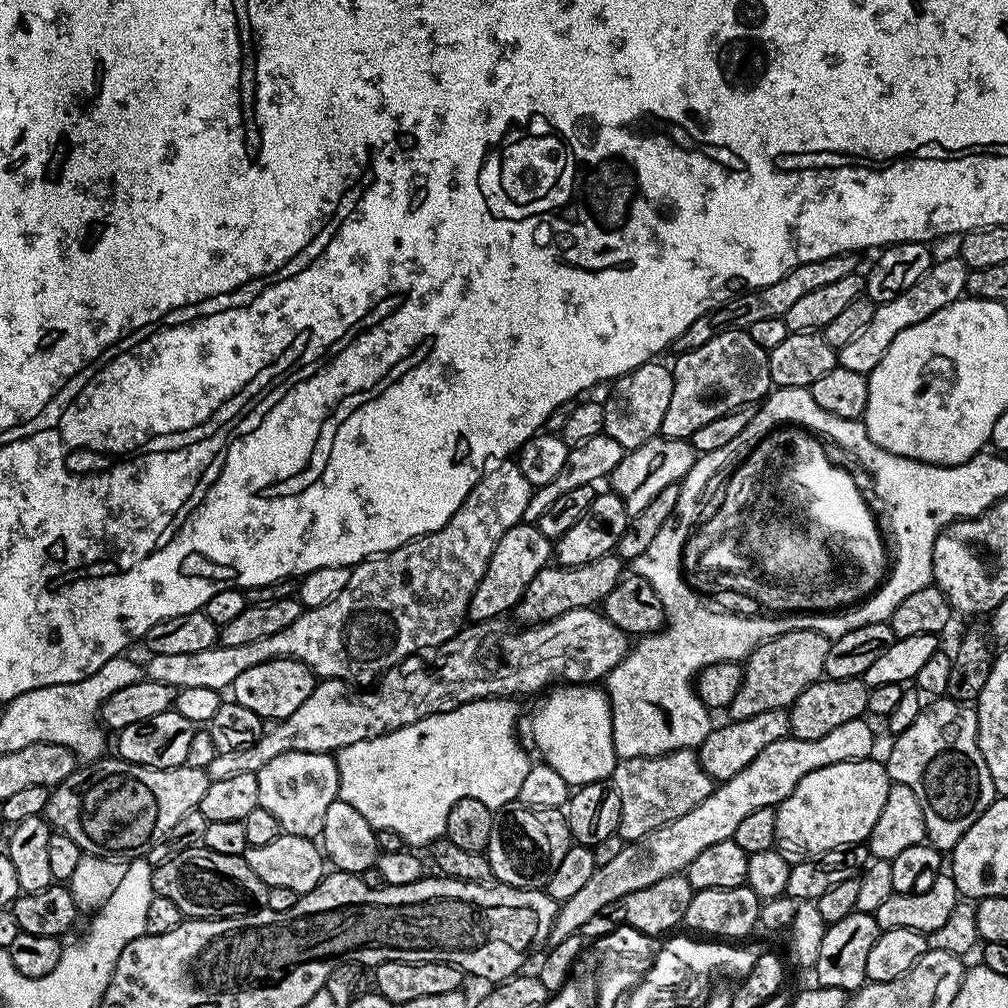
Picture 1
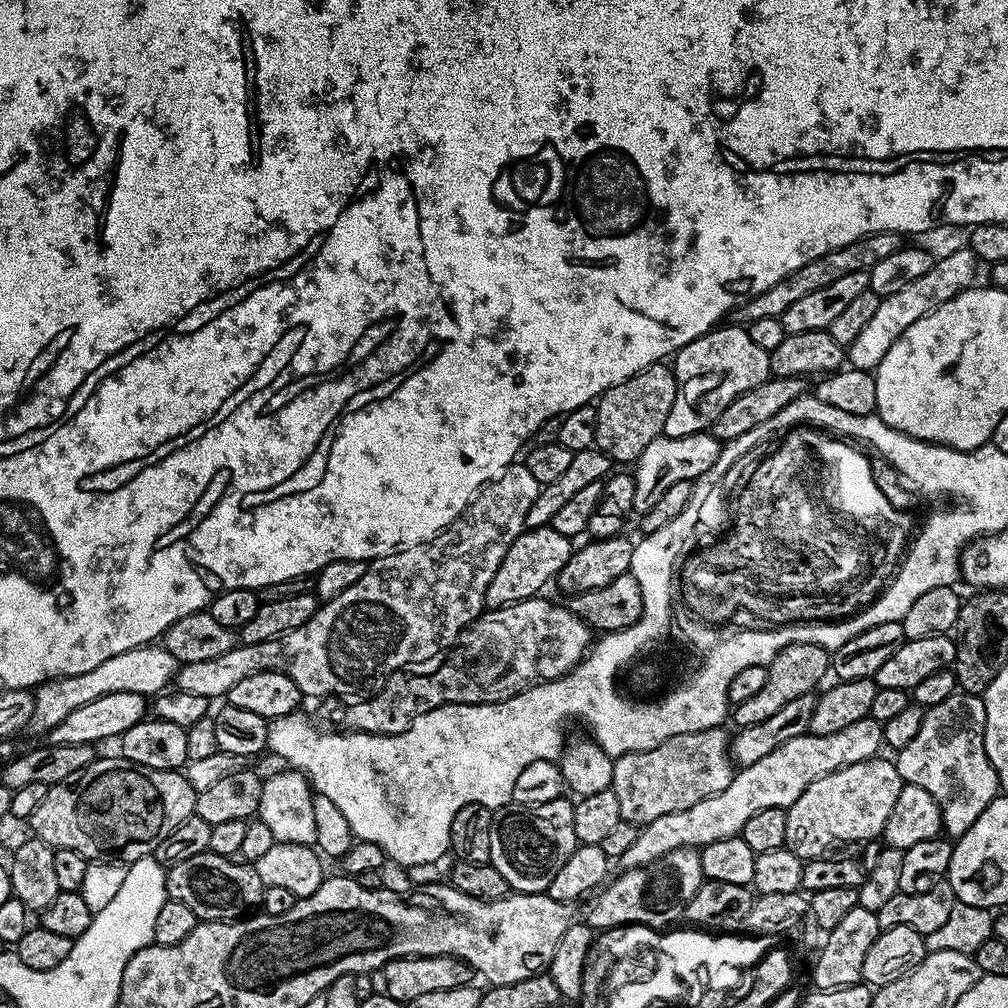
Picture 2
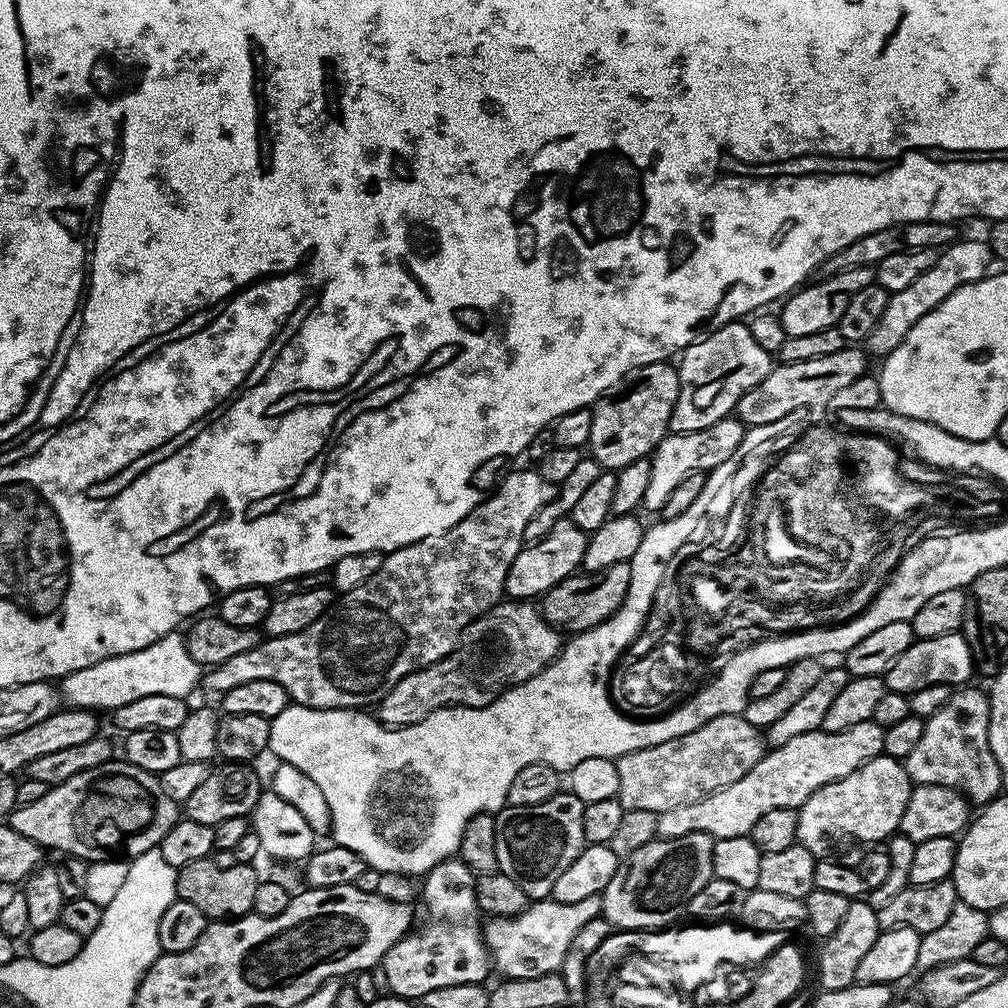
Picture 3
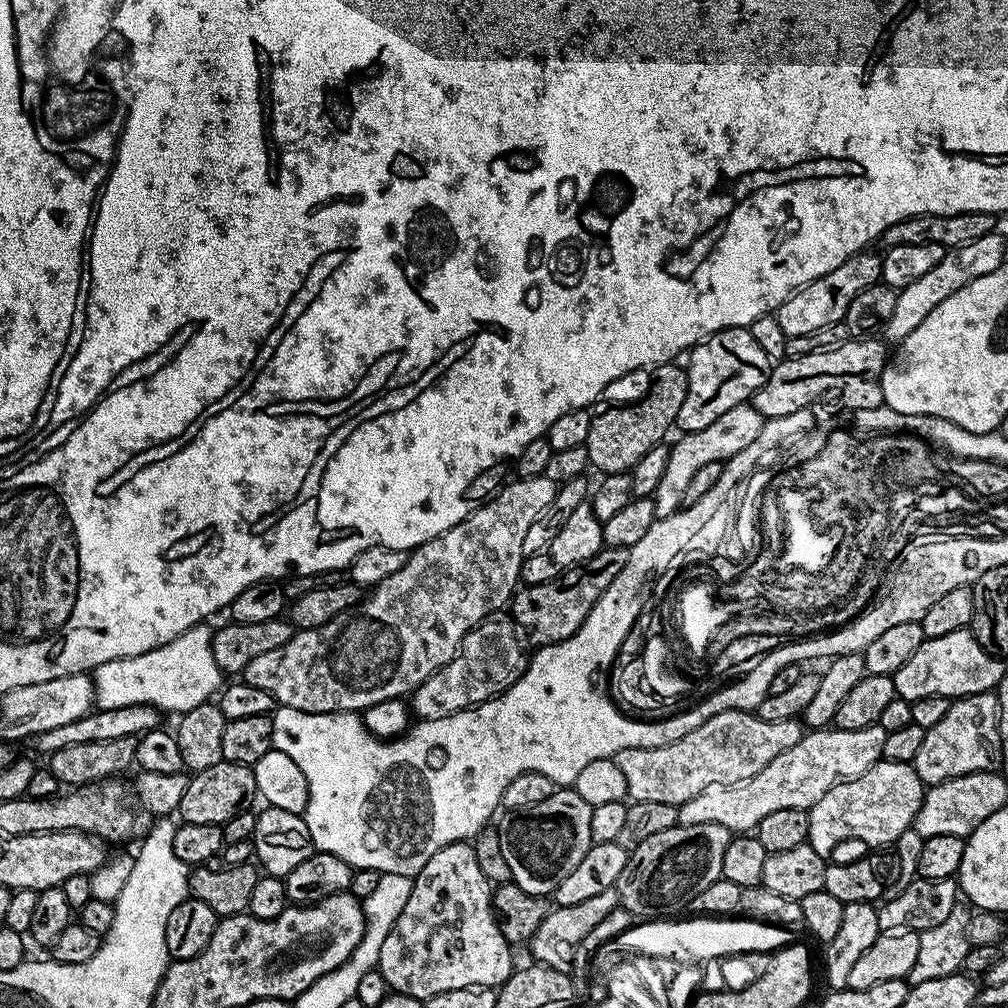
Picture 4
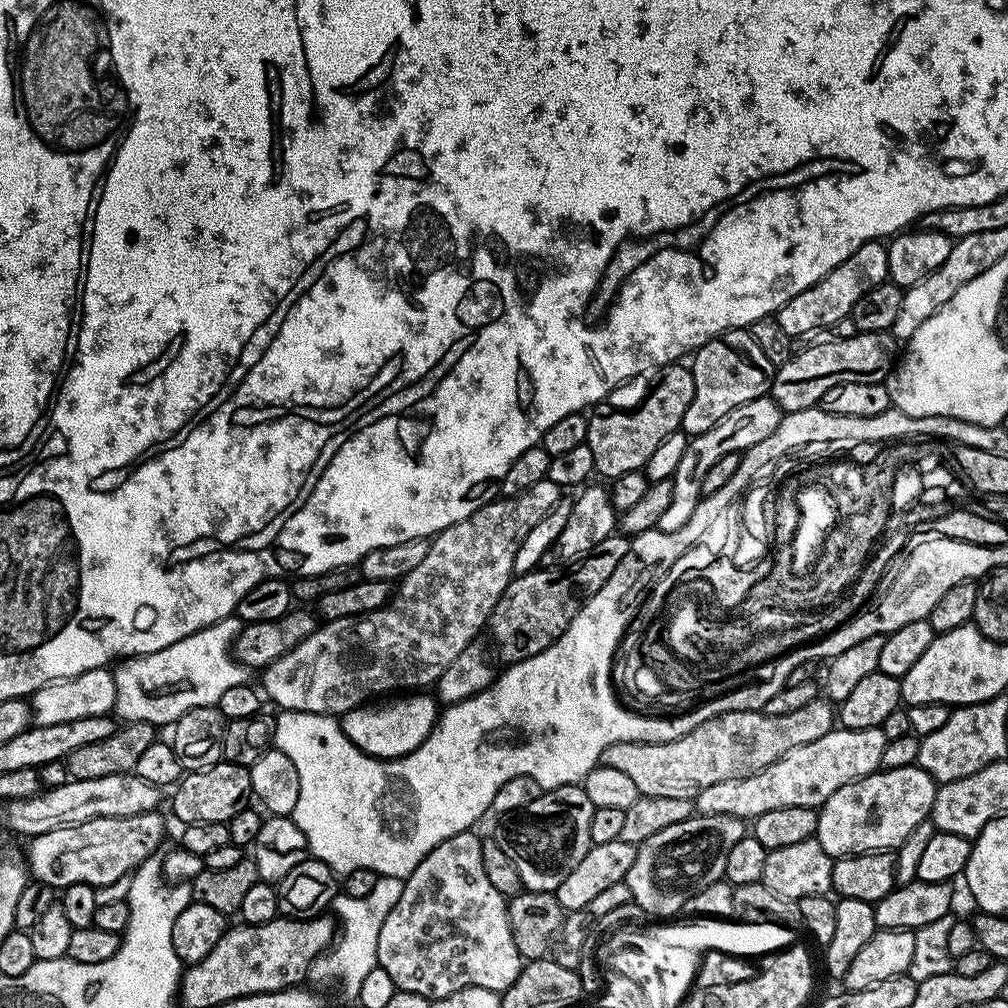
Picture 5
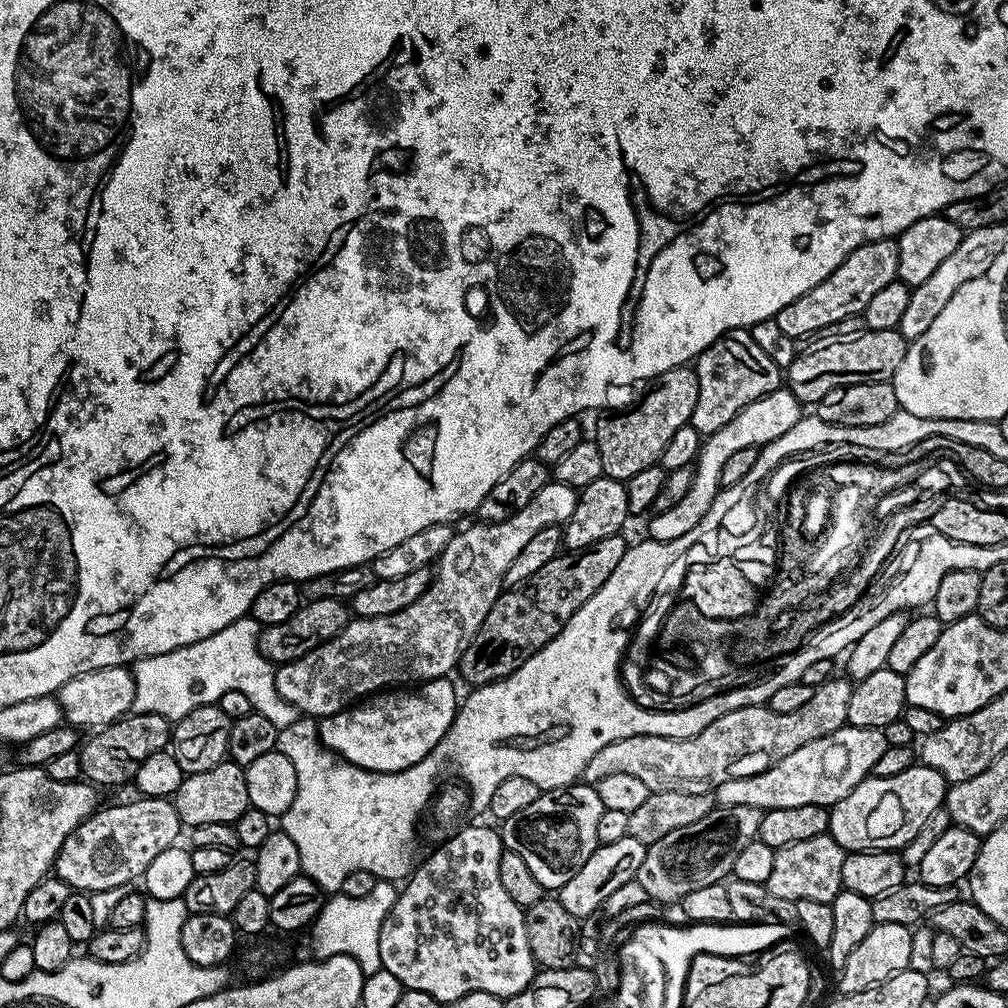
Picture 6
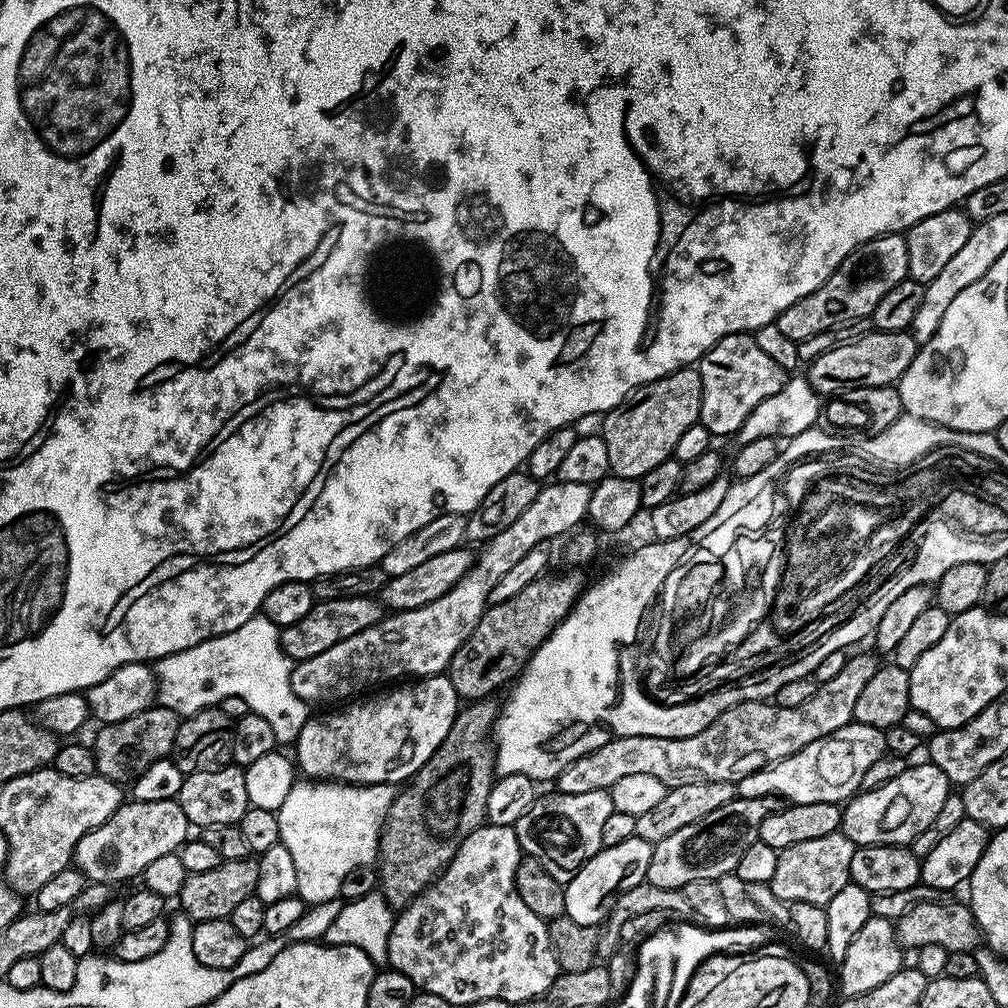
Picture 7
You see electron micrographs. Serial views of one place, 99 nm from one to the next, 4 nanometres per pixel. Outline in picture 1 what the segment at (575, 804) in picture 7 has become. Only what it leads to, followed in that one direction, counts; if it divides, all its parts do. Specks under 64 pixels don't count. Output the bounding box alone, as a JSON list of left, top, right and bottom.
[486,806,573,890]

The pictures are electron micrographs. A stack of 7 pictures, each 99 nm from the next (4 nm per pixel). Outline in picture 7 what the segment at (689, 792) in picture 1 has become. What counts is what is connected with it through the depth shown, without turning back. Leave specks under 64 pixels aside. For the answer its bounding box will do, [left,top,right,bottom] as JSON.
[555,652,878,794]

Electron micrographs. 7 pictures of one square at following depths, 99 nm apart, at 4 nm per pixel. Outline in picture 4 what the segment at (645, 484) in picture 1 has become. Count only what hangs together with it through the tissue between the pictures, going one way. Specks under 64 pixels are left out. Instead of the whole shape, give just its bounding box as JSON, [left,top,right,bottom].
[654,402,764,517]

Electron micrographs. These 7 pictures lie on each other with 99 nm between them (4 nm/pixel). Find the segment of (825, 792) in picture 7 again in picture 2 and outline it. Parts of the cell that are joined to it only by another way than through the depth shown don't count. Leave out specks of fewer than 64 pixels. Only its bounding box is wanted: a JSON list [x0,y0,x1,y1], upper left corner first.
[619,716,884,870]

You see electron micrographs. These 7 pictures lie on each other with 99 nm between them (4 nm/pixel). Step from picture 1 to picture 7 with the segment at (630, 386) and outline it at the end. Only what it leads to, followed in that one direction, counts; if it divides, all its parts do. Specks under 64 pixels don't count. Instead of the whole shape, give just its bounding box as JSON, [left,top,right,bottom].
[598,366,702,480]

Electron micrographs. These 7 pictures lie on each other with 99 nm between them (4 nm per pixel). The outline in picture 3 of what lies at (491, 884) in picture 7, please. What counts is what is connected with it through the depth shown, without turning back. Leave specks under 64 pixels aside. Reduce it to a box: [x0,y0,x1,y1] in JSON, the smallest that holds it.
[382,858,490,1001]

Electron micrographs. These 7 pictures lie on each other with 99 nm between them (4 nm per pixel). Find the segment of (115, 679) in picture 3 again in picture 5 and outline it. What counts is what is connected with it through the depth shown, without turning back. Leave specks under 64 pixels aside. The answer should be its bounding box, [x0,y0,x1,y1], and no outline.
[114,614,241,726]

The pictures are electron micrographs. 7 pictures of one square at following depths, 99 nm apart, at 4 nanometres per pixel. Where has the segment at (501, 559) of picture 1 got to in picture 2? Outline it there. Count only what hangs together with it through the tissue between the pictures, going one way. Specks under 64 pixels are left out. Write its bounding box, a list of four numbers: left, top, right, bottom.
[485,526,573,609]

